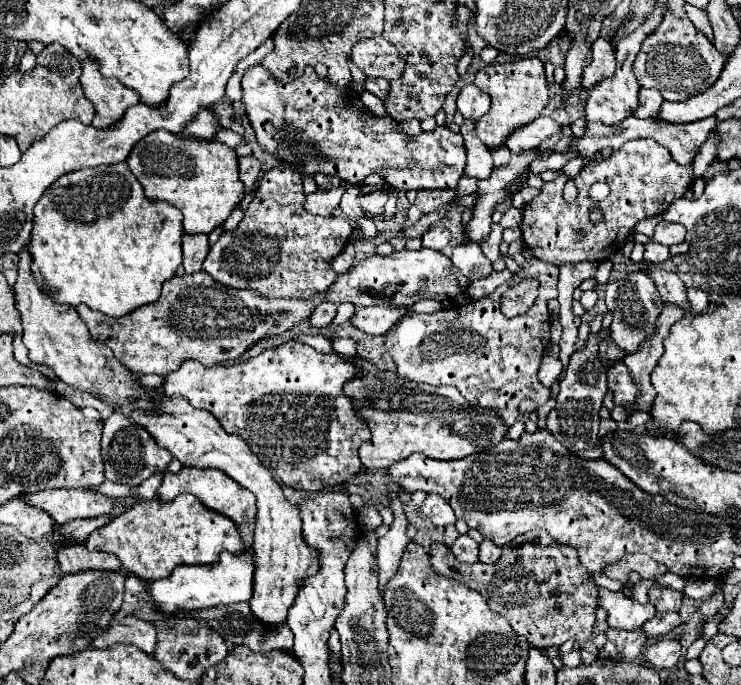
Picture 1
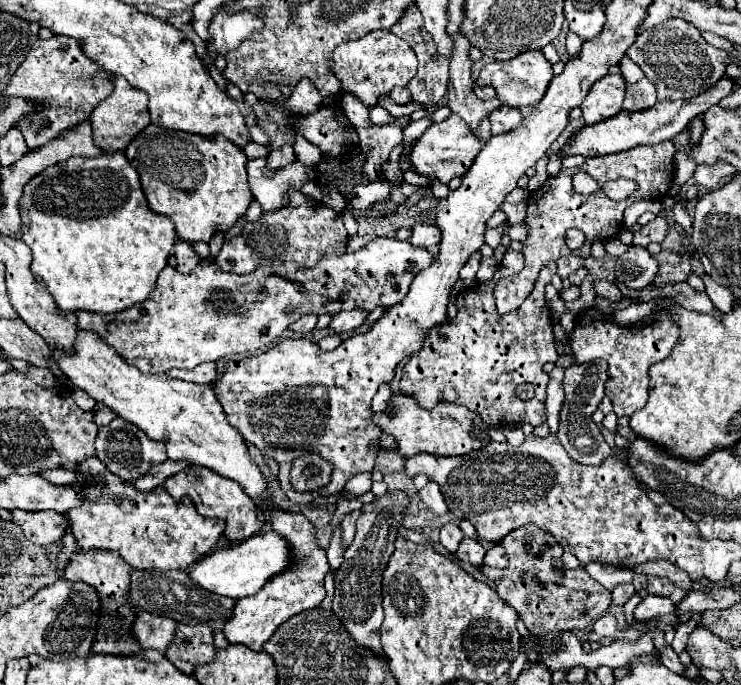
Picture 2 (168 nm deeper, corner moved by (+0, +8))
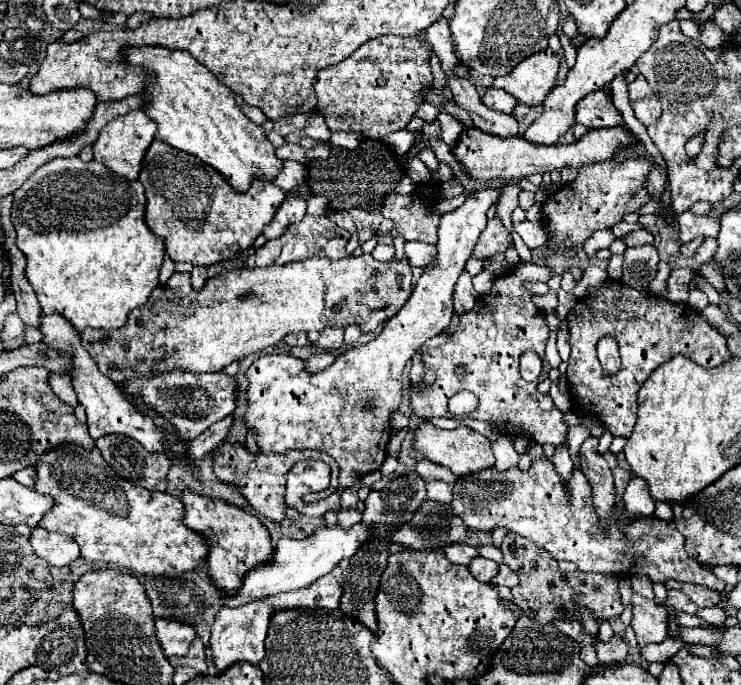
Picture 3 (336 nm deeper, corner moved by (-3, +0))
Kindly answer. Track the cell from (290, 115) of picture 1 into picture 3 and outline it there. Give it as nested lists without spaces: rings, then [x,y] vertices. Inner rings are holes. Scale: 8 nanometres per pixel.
[[[612,126],[612,128],[600,128],[600,130],[590,130],[588,136],[582,136],[580,140],[572,144],[554,144],[554,146],[538,146],[530,144],[528,140],[522,140],[518,136],[514,138],[500,138],[492,136],[486,132],[480,132],[478,128],[464,130],[456,144],[452,146],[454,158],[466,168],[466,174],[474,180],[498,179],[505,183],[514,183],[520,189],[530,192],[537,192],[538,187],[528,181],[528,176],[532,174],[546,174],[562,168],[580,168],[584,164],[594,164],[594,162],[606,162],[612,160],[612,152],[620,148],[620,144],[638,144],[640,140],[624,126]]]

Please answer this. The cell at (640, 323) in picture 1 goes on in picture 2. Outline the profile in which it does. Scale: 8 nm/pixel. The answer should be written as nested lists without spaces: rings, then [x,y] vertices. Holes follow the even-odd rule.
[[[631,246],[615,262],[615,280],[623,282],[627,288],[645,288],[657,274],[657,260],[647,248]]]

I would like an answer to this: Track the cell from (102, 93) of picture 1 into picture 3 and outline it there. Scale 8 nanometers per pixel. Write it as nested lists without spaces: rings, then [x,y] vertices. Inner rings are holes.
[[[140,108],[136,112],[128,112],[124,116],[118,116],[114,118],[112,122],[108,122],[102,130],[100,130],[100,136],[98,140],[94,142],[92,150],[94,150],[94,160],[104,164],[106,168],[110,168],[112,172],[120,174],[120,176],[126,176],[130,180],[138,178],[138,172],[140,172],[140,162],[144,158],[144,152],[146,148],[150,146],[150,142],[154,140],[156,136],[156,124],[152,118],[148,118],[148,114]]]

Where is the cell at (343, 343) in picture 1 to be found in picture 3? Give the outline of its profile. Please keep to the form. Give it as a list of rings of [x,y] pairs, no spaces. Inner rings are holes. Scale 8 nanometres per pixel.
[[[316,352],[306,360],[306,368],[310,372],[318,372],[324,370],[326,366],[330,366],[334,362],[334,354],[332,352]]]

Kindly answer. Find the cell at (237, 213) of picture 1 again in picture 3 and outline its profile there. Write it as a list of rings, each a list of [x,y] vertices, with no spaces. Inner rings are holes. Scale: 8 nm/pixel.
[[[196,266],[196,268],[192,270],[192,286],[194,286],[194,290],[198,290],[198,288],[204,286],[204,282],[206,282],[206,278],[208,278],[208,268],[210,268],[210,266]]]

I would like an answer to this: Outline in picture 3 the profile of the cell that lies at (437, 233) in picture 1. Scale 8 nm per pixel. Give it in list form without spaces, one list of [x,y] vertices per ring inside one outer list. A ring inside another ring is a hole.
[[[406,242],[404,252],[412,266],[428,266],[436,258],[436,246],[426,242]]]

